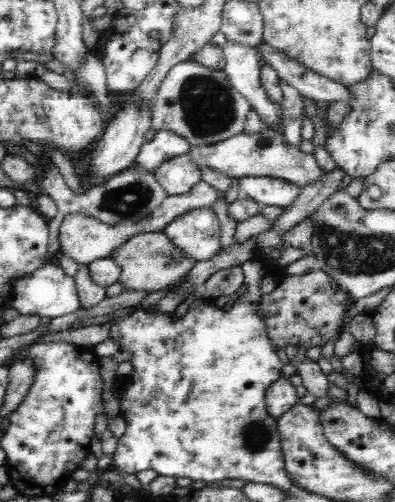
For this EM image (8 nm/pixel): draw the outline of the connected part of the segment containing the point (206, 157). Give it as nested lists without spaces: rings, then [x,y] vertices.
[[[265,127],[258,133],[242,132],[210,145],[191,145],[186,154],[200,169],[209,167],[229,178],[236,177],[239,180],[247,177],[275,177],[298,185],[301,189],[306,188],[306,185],[316,185],[326,173],[320,170],[313,153],[302,152],[286,141],[283,131],[270,127]]]

